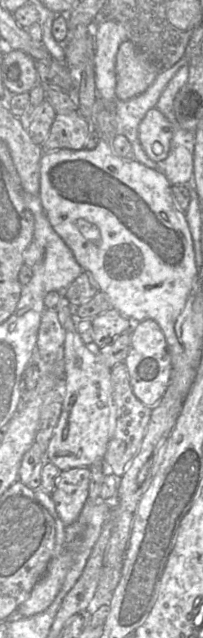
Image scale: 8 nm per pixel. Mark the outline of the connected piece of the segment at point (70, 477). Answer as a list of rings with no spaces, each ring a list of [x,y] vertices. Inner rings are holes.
[[[77,467],[64,470],[57,478],[56,487],[50,494],[56,512],[69,526],[79,516],[89,497],[90,468]]]

